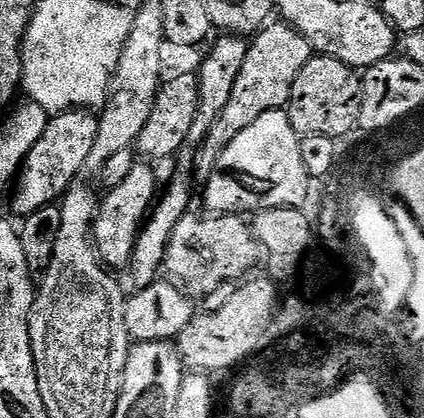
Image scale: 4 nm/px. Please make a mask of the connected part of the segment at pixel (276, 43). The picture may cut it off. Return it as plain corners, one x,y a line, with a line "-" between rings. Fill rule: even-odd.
282,22
268,23
250,41
241,74
237,74
237,82
233,86
233,94
229,94
229,102
225,102
223,112
219,113
219,121
211,127
211,132
198,149
200,152
195,164
199,167
200,177
206,178
215,171
215,160
222,154
223,148
229,146
229,142
233,142
233,138
237,138
245,126
249,126
261,114
274,108
282,109
286,105
291,96
291,83
297,74
301,74
301,66
305,66
312,55
310,42
296,28

